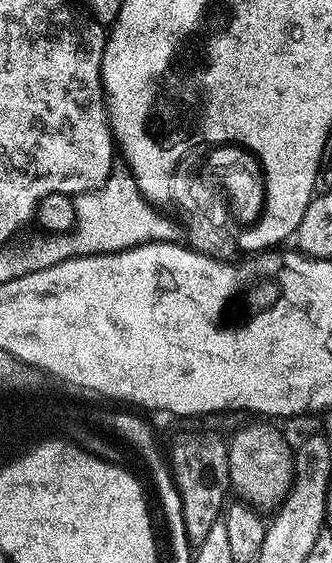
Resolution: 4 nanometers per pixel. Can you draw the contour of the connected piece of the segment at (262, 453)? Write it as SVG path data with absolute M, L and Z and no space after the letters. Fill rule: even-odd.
M252 421L234 436L229 436L226 452L230 470L230 486L241 502L267 513L282 506L286 494L294 484L294 451L270 421Z

